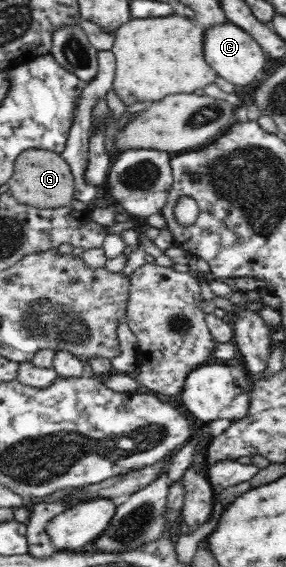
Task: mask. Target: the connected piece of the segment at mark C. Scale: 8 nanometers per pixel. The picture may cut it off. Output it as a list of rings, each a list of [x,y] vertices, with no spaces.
[[[221,23],[204,28],[204,58],[207,65],[218,77],[235,85],[249,85],[264,79],[266,75],[267,54],[261,44],[249,32],[233,23]]]

